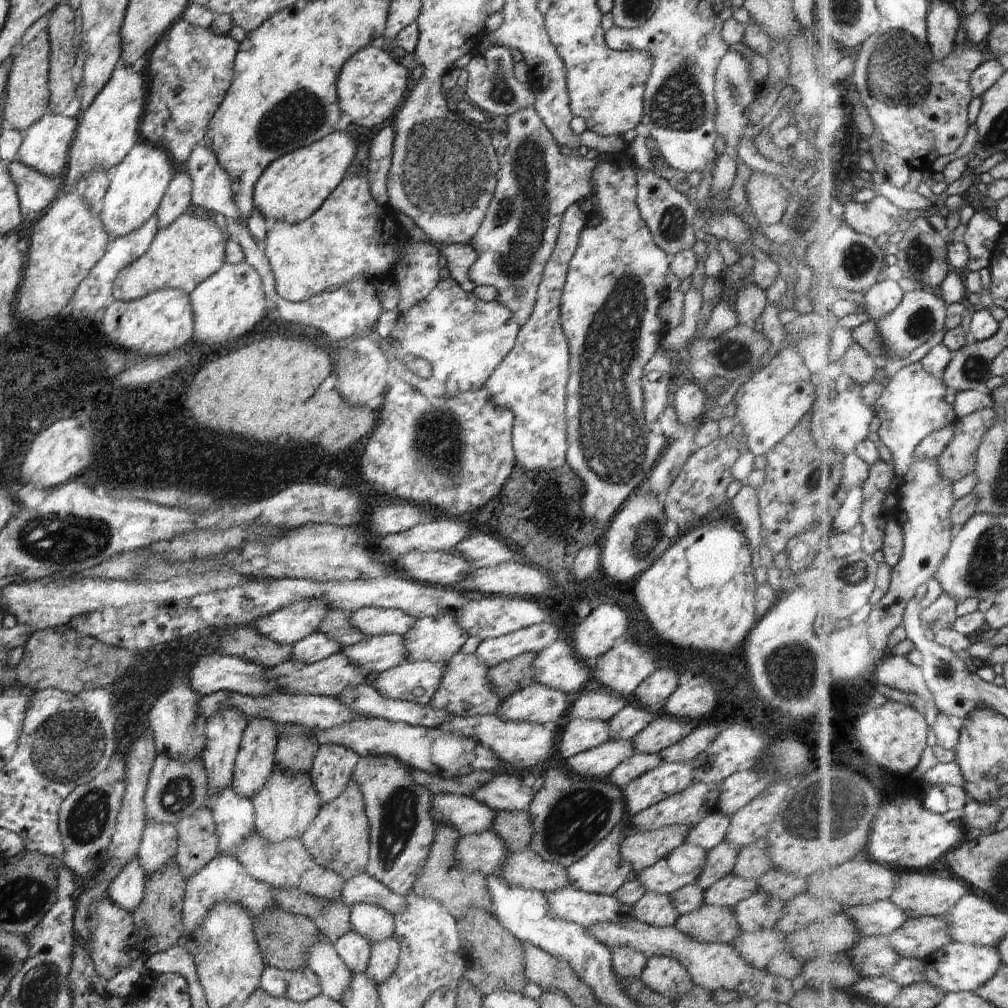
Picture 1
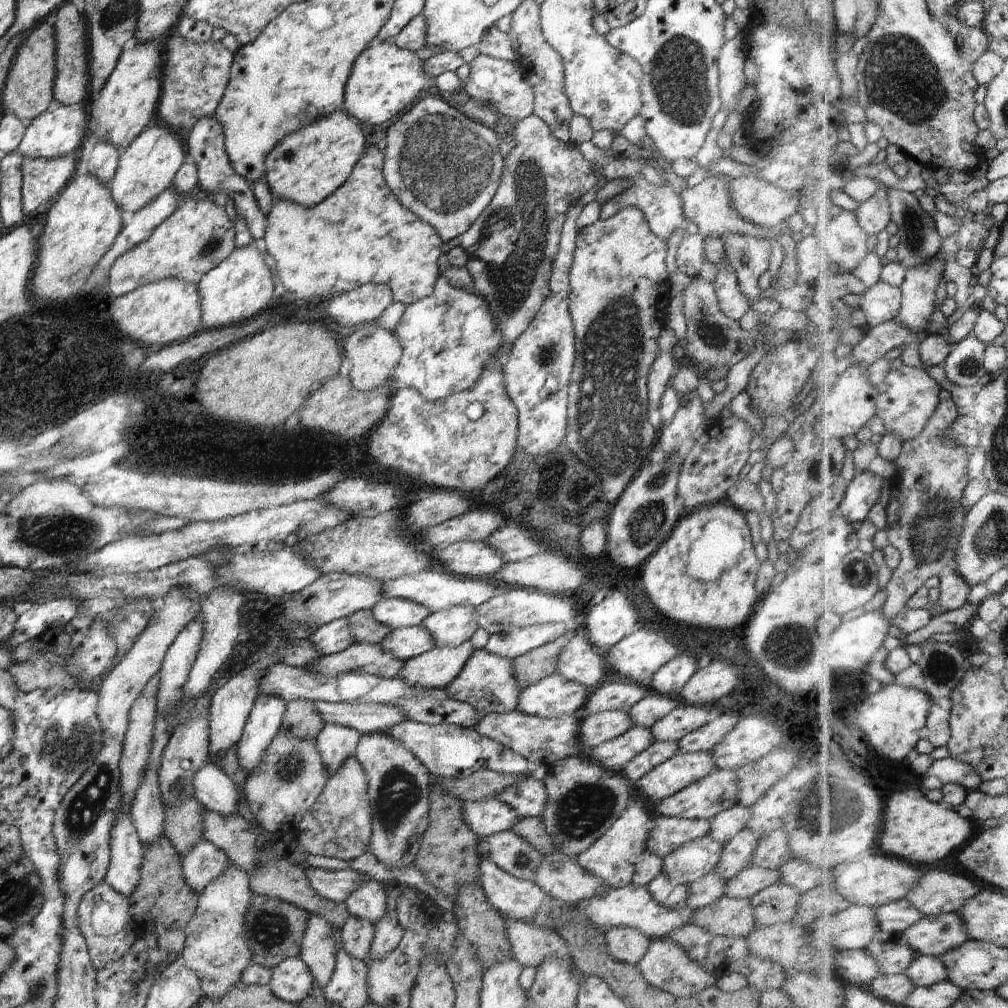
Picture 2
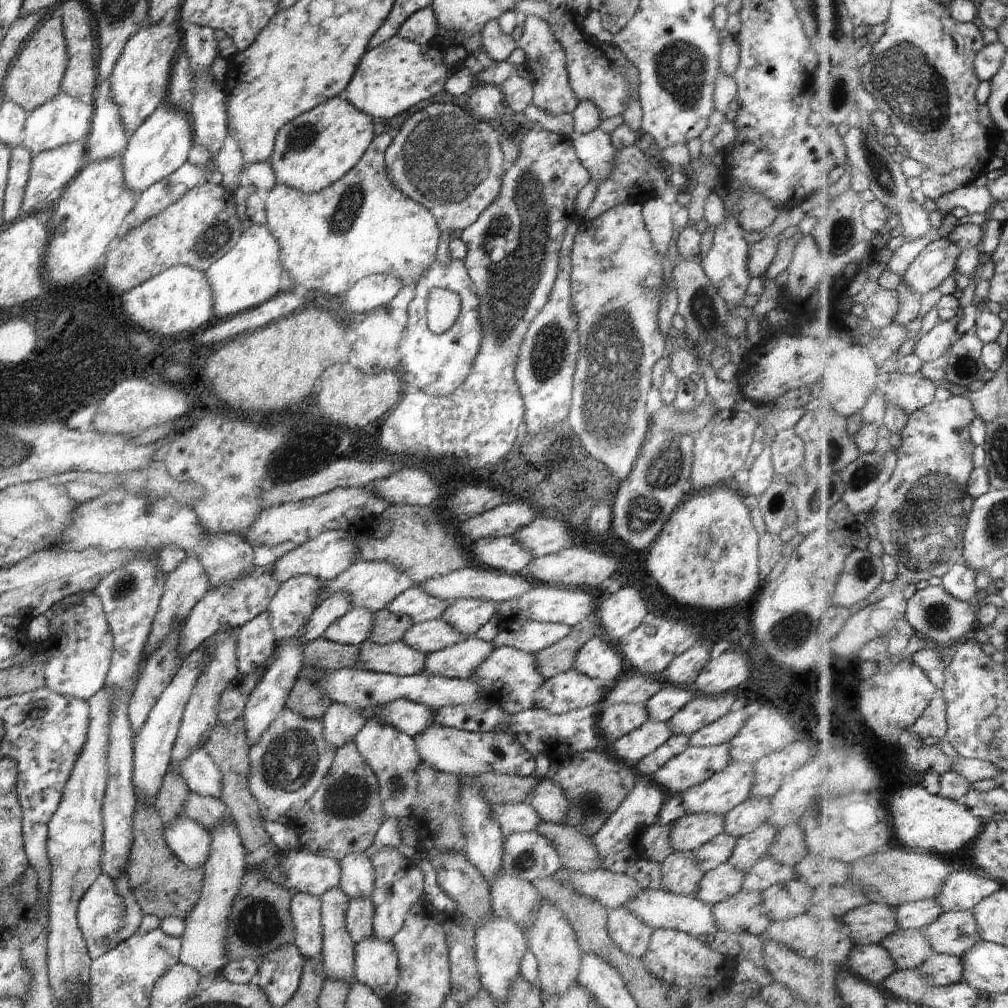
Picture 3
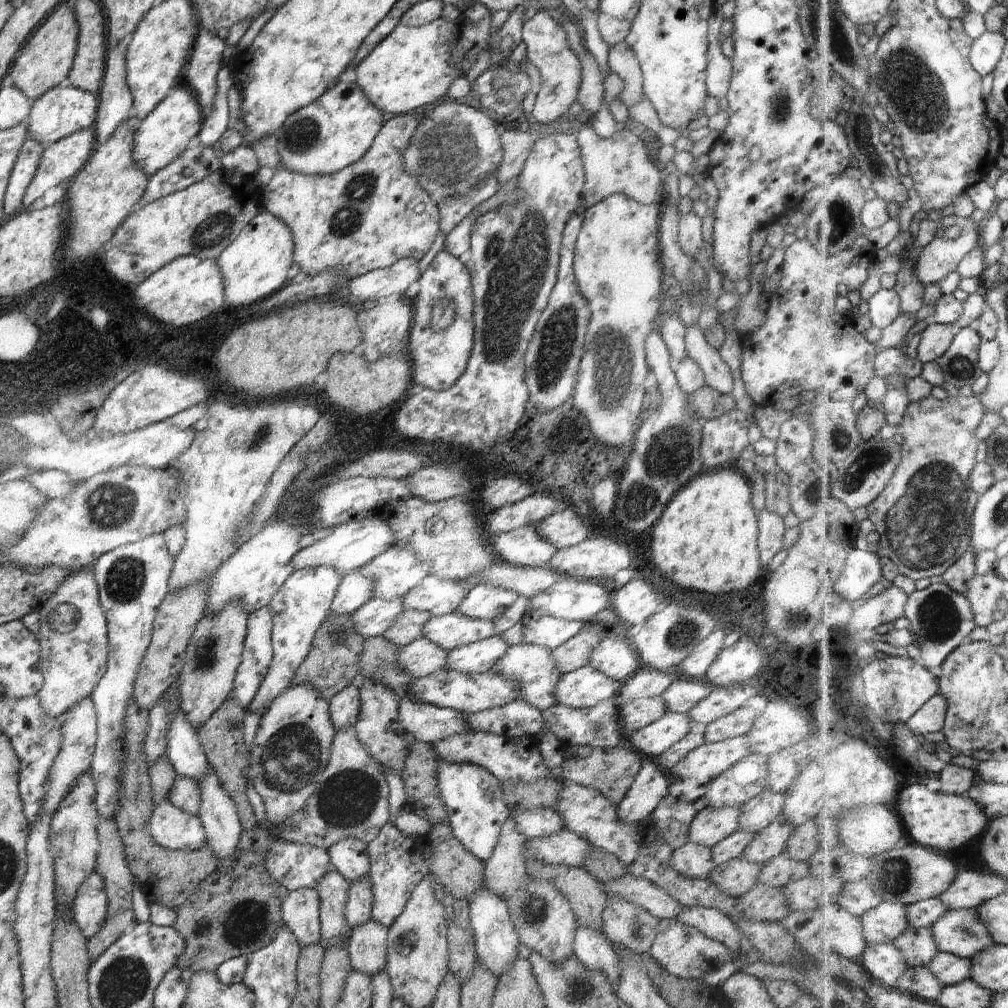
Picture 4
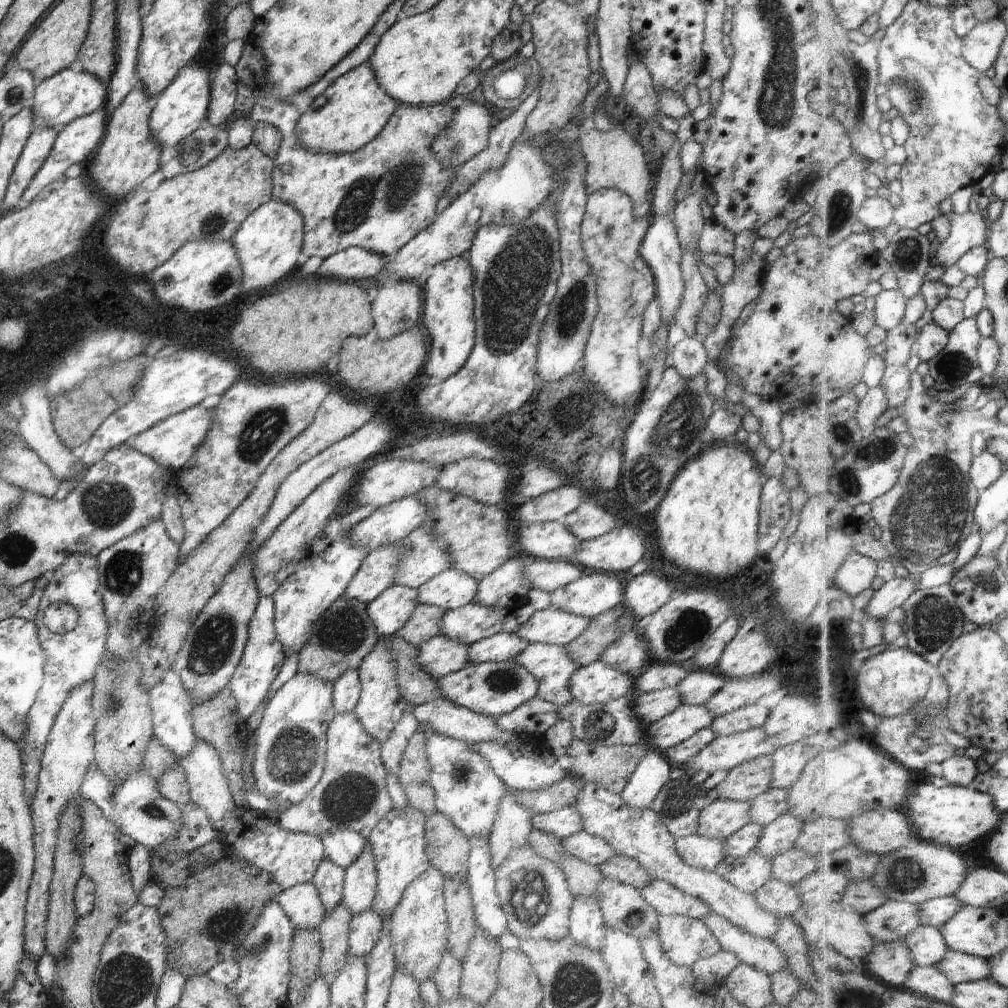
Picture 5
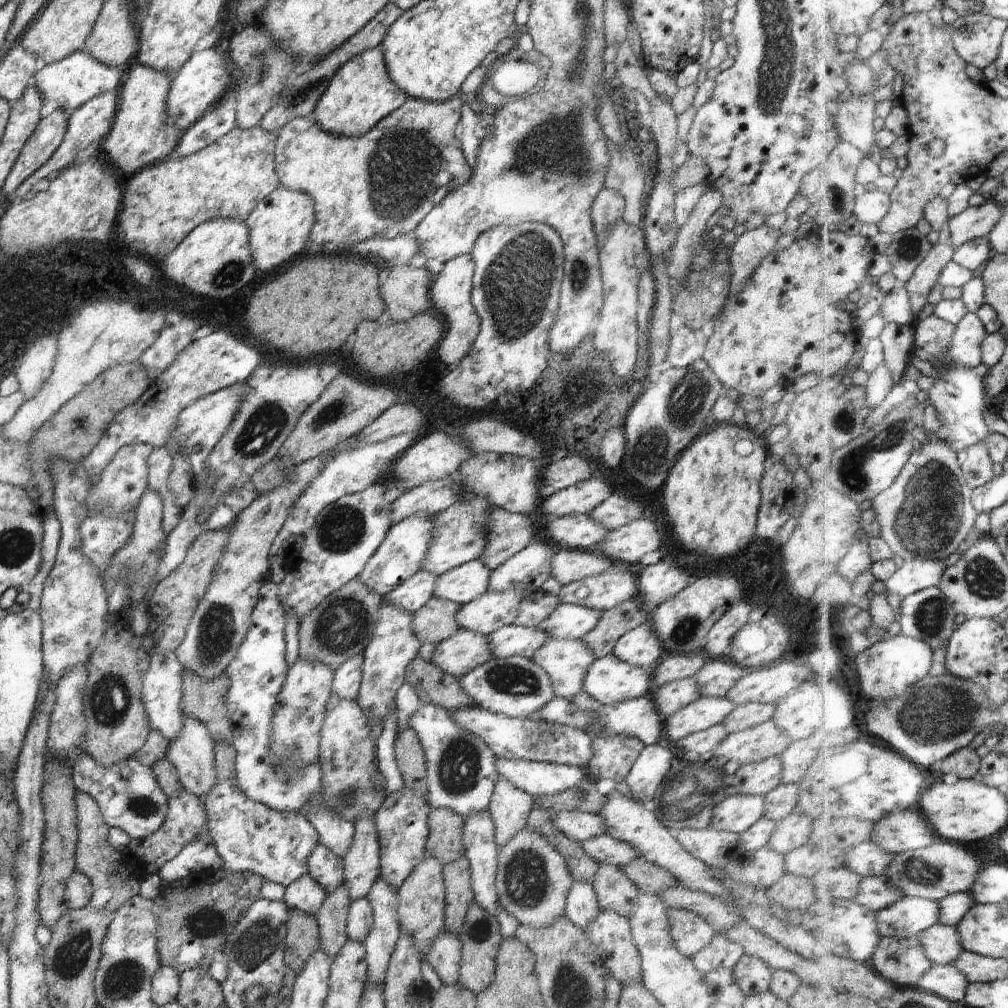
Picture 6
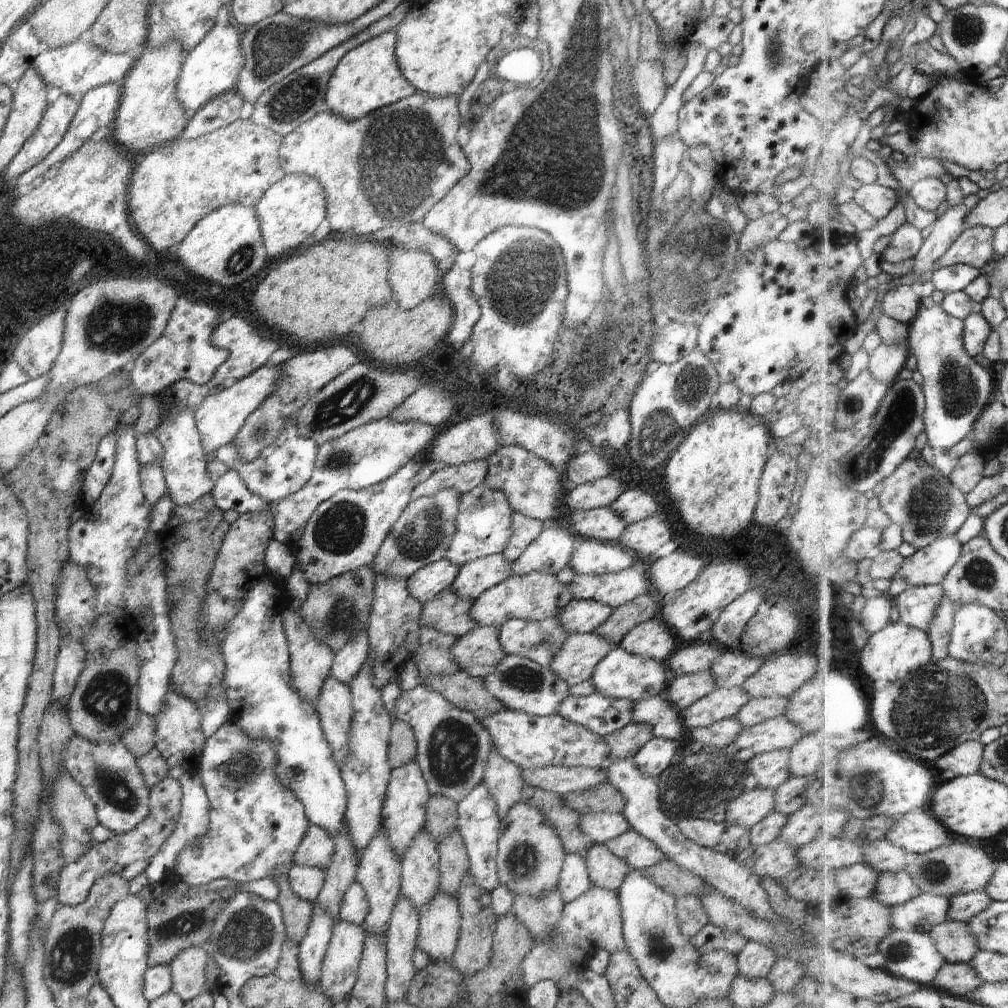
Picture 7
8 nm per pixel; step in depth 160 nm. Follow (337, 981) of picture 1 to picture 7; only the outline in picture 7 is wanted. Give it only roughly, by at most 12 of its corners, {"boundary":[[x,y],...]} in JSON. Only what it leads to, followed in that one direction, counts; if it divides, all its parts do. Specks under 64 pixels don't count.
{"boundary":[[294,863],[287,877],[294,894],[314,904],[325,872]]}

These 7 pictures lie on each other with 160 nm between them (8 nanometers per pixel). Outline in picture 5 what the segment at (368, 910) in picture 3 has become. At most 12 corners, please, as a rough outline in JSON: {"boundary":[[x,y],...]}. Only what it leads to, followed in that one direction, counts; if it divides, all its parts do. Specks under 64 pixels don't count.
{"boundary":[[370,840],[345,869],[342,901],[352,915],[372,909],[377,892]]}

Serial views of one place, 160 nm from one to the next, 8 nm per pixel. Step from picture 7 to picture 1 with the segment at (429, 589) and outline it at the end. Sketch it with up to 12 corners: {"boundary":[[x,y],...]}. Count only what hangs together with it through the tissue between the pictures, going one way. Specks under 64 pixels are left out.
{"boundary":[[320,631],[292,644],[292,660],[307,665],[342,650]]}

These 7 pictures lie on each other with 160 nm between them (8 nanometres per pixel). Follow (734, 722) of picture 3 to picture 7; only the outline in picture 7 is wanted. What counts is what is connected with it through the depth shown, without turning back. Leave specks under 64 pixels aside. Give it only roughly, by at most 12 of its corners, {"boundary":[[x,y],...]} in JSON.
{"boundary":[[784,697],[750,699],[734,716],[742,728],[785,714]]}

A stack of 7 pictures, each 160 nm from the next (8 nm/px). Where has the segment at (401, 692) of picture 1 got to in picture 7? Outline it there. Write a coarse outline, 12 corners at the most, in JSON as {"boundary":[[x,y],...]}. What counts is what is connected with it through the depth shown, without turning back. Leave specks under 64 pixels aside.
{"boundary":[[558,617],[507,619],[498,642],[506,655],[549,668],[568,635]]}

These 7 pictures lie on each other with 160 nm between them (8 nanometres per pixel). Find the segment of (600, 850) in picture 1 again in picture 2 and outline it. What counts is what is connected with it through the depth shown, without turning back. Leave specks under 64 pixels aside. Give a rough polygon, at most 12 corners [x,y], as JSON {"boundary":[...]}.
{"boundary":[[634,794],[575,861],[606,889],[631,884],[654,822]]}

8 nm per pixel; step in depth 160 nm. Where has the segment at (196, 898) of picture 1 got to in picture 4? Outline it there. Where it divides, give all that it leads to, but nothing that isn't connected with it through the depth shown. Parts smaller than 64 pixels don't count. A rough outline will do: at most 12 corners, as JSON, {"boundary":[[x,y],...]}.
{"boundary":[[162,801],[146,830],[164,848],[207,844],[199,817]]}

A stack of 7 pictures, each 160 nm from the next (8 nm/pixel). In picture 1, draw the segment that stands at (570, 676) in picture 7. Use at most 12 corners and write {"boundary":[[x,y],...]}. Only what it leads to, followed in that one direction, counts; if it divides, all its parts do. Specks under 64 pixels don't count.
{"boundary":[[458,652],[430,706],[450,715],[494,715],[502,702],[478,655]]}

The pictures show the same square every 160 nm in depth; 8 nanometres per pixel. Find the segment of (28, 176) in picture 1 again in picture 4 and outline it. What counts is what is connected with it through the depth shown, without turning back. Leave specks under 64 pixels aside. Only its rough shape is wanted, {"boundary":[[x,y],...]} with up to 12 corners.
{"boundary":[[93,127],[52,142],[23,206],[70,182],[95,147]]}

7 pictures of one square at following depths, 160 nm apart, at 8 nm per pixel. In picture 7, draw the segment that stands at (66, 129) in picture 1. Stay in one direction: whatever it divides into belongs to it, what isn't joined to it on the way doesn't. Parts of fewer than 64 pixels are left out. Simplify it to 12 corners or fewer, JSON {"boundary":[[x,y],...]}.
{"boundary":[[82,38],[47,48],[33,66],[48,86],[78,98],[122,81],[127,53]]}

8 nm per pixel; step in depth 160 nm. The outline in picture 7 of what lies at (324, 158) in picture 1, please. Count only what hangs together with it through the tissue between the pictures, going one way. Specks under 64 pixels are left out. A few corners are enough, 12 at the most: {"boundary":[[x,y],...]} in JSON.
{"boundary":[[395,32],[347,52],[327,112],[357,121],[416,90],[395,59]]}

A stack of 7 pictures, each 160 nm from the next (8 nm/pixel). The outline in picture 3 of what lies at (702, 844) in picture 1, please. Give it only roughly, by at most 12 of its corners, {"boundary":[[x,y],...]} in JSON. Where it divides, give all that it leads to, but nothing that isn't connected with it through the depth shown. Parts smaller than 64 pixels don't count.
{"boundary":[[749,796],[724,815],[739,839],[766,823],[769,798]]}

